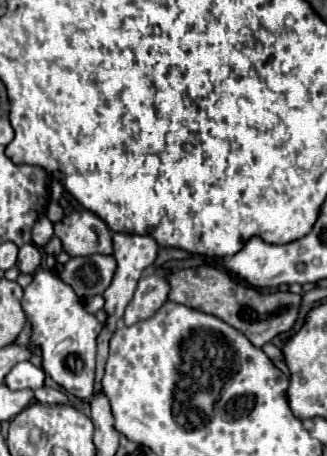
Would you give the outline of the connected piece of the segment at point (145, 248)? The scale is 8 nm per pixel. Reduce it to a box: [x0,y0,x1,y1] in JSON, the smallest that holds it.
[96,233,158,389]

